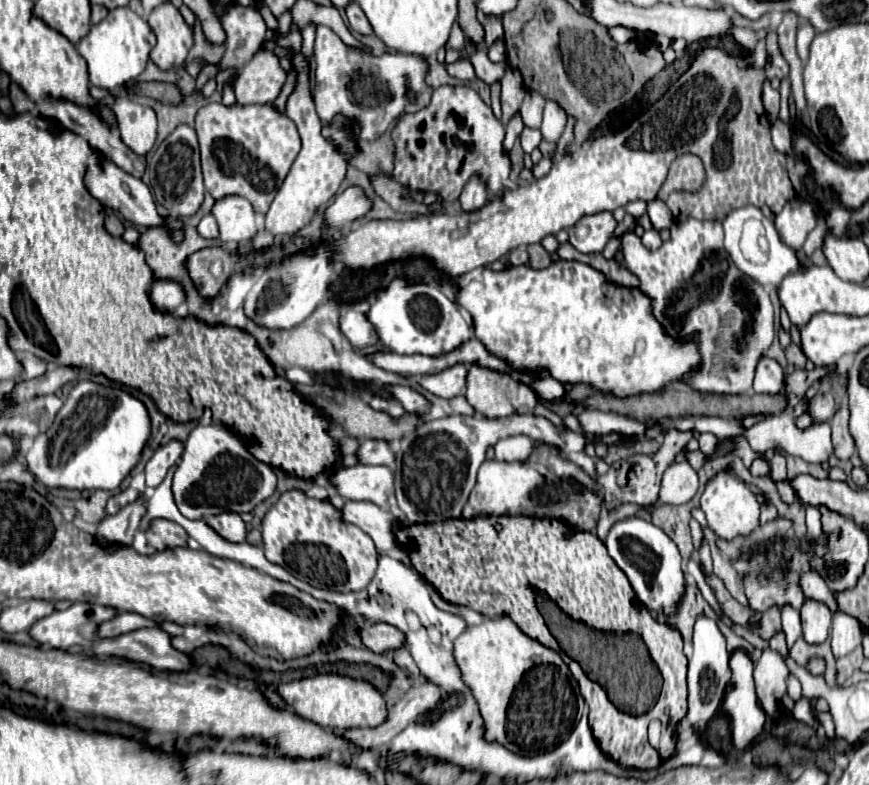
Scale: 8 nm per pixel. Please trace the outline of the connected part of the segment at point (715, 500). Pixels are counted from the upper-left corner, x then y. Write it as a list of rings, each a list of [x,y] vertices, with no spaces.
[[[720,470],[720,472],[716,472],[716,476],[710,478],[710,482],[706,484],[706,488],[702,492],[700,506],[706,514],[710,530],[714,530],[718,538],[732,540],[738,534],[750,534],[758,526],[760,502],[756,500],[756,494],[742,480],[738,480],[734,476],[734,472],[730,472],[730,470]]]

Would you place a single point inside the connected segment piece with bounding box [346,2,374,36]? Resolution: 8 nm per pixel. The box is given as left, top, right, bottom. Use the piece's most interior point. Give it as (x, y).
(359, 22)

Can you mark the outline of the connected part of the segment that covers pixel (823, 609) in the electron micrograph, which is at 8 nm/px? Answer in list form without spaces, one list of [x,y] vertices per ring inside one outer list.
[[[806,600],[802,610],[802,630],[804,630],[804,640],[808,644],[822,644],[828,638],[830,624],[832,624],[832,612],[824,602],[818,600]]]

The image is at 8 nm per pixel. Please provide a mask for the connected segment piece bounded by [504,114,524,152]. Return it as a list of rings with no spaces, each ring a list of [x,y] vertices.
[[[514,114],[514,116],[512,116],[512,120],[510,120],[510,122],[508,122],[508,126],[506,126],[504,152],[510,152],[510,150],[512,150],[512,146],[514,146],[514,142],[516,142],[516,138],[520,136],[522,128],[524,128],[524,124],[522,124],[522,118],[520,118],[520,114]]]

